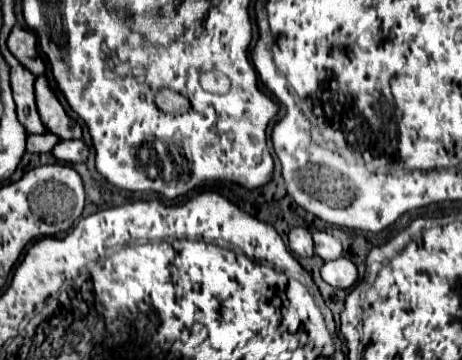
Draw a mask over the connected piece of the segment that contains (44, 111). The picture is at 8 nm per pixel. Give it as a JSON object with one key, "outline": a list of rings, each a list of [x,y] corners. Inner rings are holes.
{"outline":[[[46,76],[36,78],[36,104],[38,104],[40,118],[44,120],[48,132],[56,134],[60,140],[82,138],[82,126],[66,114],[56,92],[50,88],[50,82]]]}

